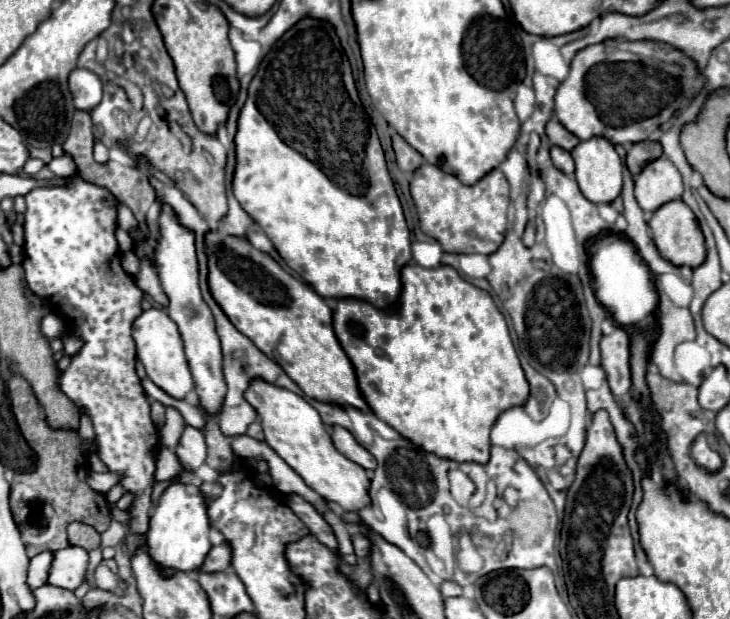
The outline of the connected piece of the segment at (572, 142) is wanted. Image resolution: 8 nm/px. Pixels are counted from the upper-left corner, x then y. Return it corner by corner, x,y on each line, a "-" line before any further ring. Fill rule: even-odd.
551,118
547,124
545,124
545,134
547,138
551,140
551,144
563,148
563,150
571,150
579,144
579,138
573,136
571,132
567,132
567,128
563,128
563,124
559,124
557,118

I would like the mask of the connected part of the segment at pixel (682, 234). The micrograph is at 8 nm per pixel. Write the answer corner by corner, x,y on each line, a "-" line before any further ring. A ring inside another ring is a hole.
671,200
671,202
663,204
663,208
657,208
649,220
649,228
653,234
653,242
659,248
659,254
665,260
669,260
671,264
697,268
703,262
705,240
703,240
703,234
701,234
695,214
683,200

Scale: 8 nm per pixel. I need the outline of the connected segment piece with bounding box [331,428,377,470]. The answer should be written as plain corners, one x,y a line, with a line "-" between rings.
331,428
331,440
333,440
335,448
337,448
343,456
347,456
349,460
353,460
355,464
363,466
365,470
375,470
375,468
377,468
375,456
373,456
369,450
365,450
365,448
351,436
349,430
345,430
345,428

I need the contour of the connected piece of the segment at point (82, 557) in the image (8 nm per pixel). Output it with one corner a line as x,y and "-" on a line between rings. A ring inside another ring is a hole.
69,546
69,548
57,550
47,582
59,588
77,590
85,580
87,564
89,564
89,554
85,548

